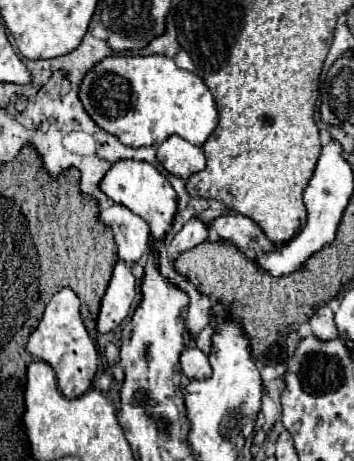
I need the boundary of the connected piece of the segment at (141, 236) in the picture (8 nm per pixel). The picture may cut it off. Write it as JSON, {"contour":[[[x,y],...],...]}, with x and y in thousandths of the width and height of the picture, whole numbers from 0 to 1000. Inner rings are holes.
{"contour":[[[316,445],[282,466],[288,484],[311,488],[322,501],[322,518],[333,531],[333,562],[362,575],[395,566],[395,557],[418,544],[424,531],[424,497],[418,484],[379,466],[350,445]]]}

